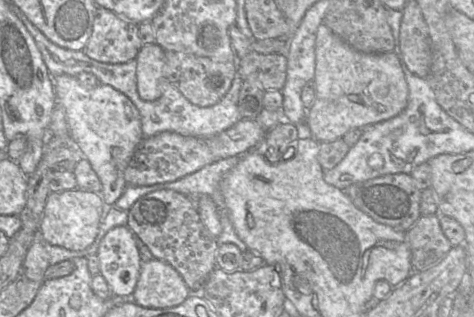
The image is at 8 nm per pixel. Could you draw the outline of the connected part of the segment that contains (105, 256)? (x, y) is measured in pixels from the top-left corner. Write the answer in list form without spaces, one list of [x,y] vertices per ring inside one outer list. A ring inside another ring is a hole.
[[[127,225],[110,229],[101,240],[96,255],[100,274],[106,280],[113,295],[131,297],[142,264],[135,234]]]

